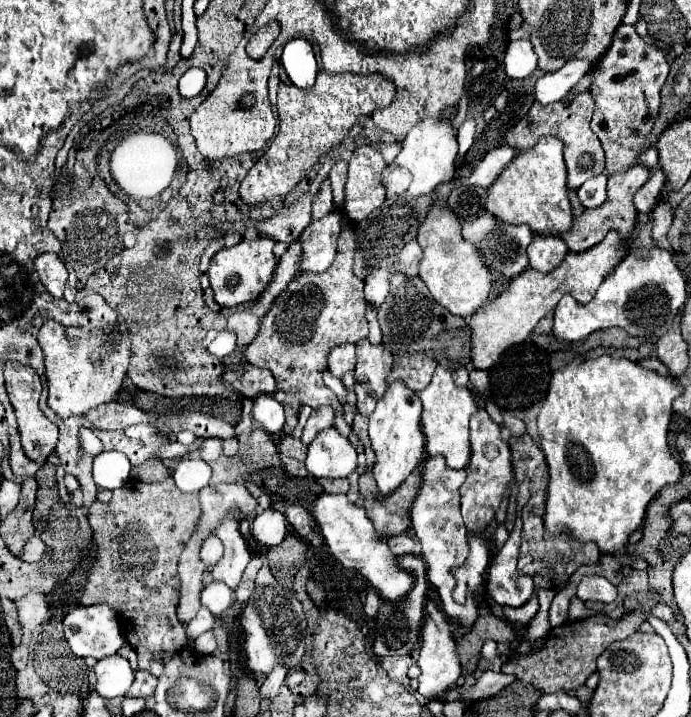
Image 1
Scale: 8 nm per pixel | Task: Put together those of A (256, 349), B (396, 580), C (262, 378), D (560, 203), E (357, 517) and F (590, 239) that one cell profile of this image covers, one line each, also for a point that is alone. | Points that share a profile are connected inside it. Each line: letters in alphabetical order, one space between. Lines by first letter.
A
B E
C
D
F

